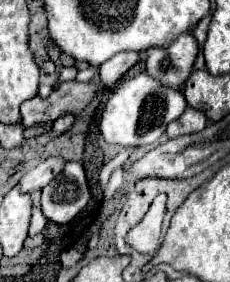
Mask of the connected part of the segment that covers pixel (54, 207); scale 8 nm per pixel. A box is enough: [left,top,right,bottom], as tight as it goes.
[42,161,90,225]

